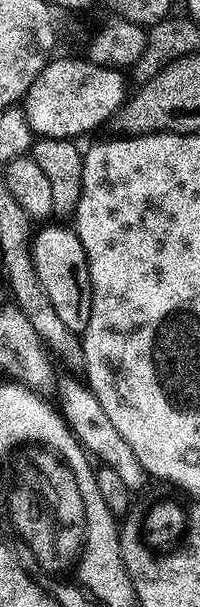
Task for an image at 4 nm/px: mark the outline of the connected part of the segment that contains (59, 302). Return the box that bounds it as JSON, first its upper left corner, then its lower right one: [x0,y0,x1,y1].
[32,224,92,335]

